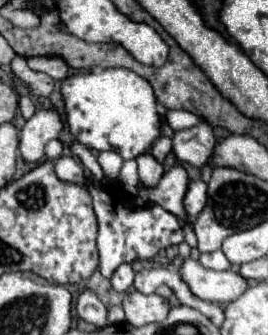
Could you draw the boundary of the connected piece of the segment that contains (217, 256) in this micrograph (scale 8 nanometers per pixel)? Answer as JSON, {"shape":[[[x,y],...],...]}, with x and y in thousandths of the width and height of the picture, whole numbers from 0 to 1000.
{"shape":[[[795,749],[795,755],[750,755],[743,761],[743,785],[772,803],[802,803],[802,809],[840,809],[862,797],[862,785],[840,773],[832,749]]]}

